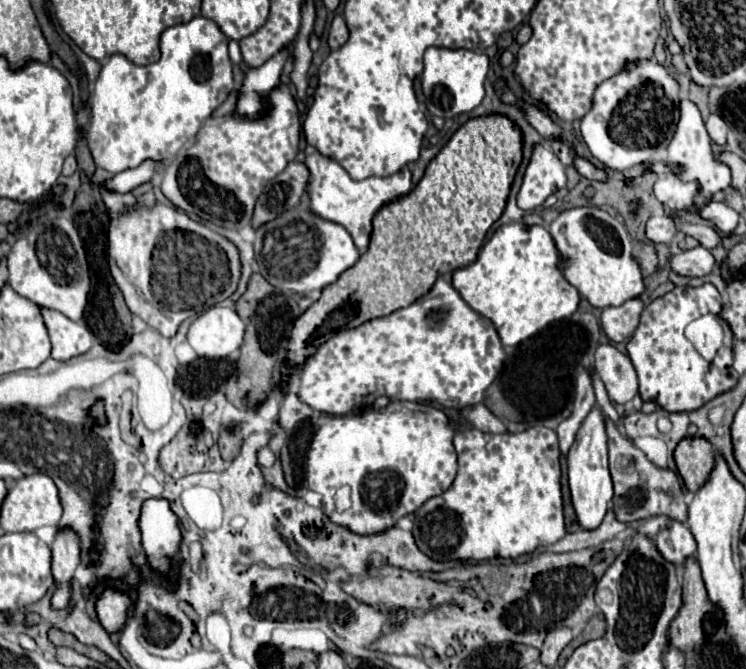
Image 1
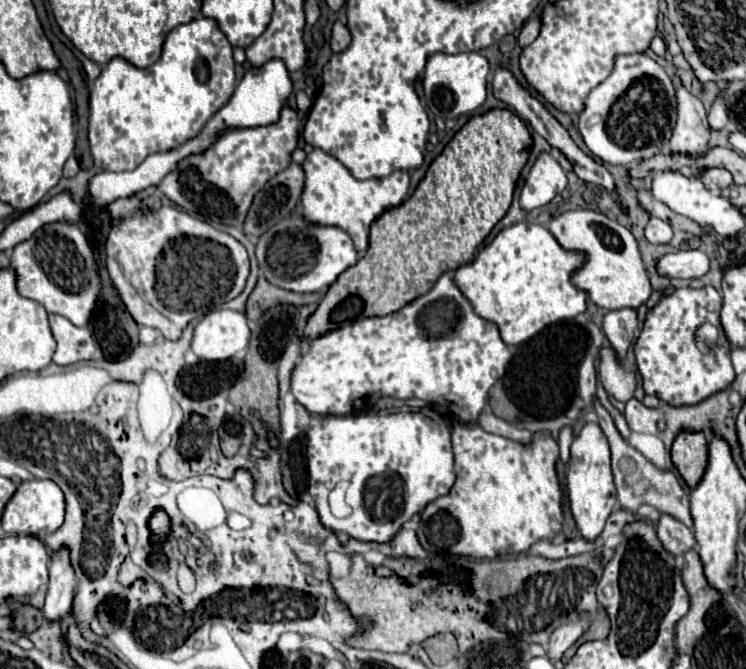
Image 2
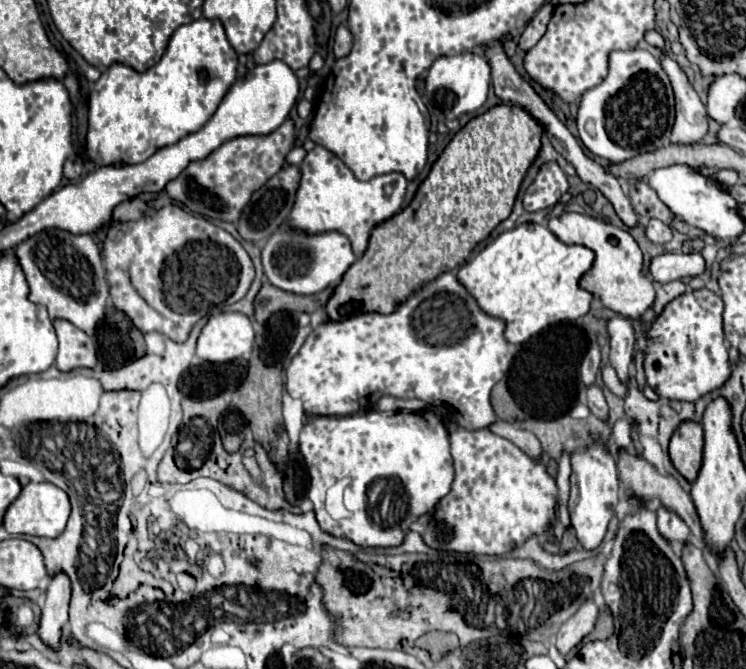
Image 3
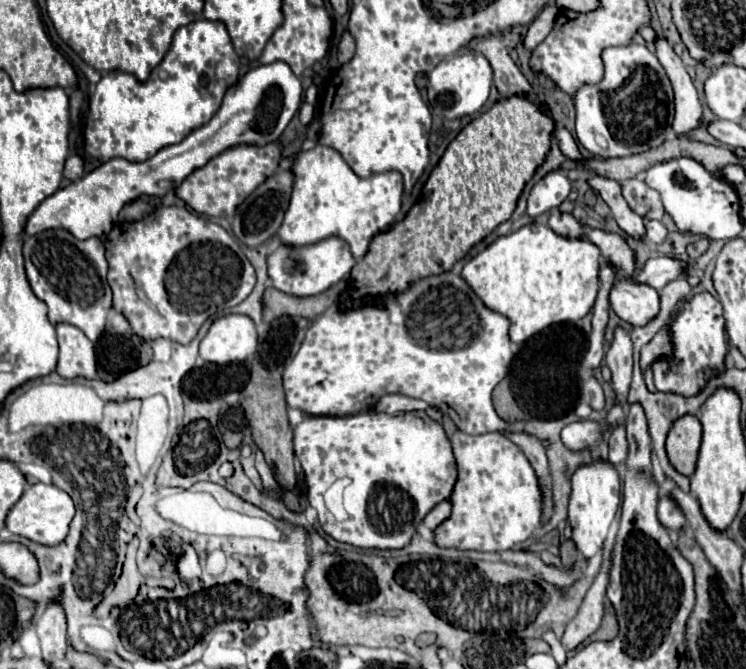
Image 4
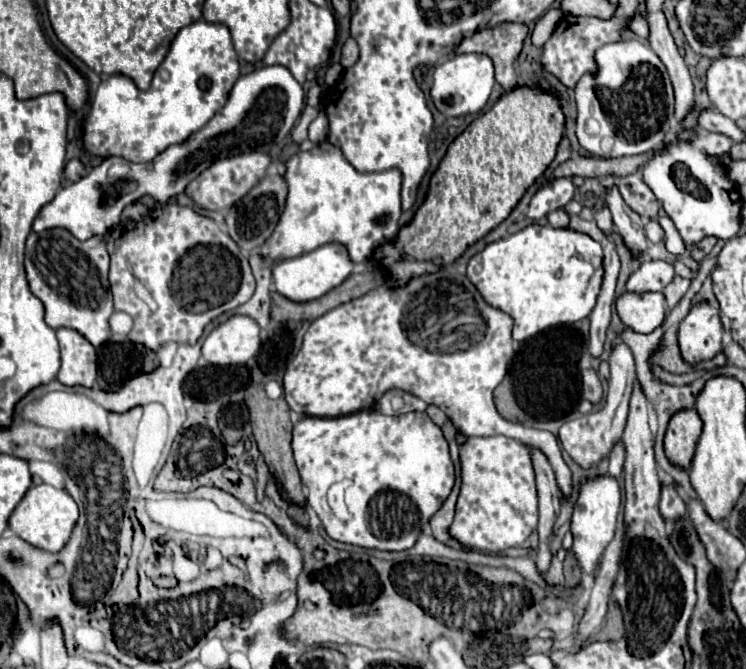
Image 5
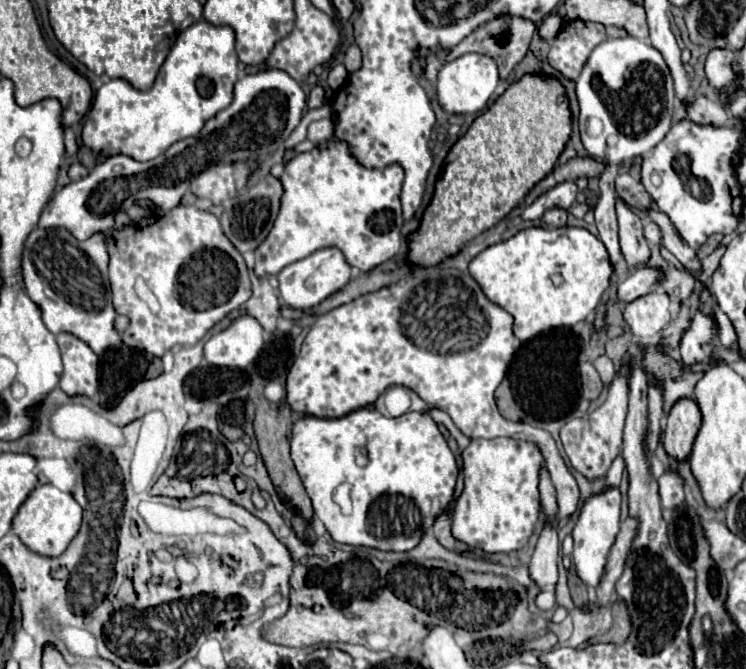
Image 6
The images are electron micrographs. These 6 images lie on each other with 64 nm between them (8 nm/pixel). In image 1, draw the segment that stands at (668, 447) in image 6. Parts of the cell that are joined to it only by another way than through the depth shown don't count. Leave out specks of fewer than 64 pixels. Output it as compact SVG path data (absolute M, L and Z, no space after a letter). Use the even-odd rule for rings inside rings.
M684 438L676 446L674 460L690 492L696 492L696 488L704 486L704 482L708 480L708 472L712 472L714 458L716 452L706 438Z

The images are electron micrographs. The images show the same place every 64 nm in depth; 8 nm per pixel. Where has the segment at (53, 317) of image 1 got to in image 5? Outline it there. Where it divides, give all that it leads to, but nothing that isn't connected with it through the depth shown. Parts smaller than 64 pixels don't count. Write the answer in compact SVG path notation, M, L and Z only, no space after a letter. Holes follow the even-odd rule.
M58 328L60 342L60 372L58 380L66 386L94 386L96 382L96 350L94 346L72 328Z

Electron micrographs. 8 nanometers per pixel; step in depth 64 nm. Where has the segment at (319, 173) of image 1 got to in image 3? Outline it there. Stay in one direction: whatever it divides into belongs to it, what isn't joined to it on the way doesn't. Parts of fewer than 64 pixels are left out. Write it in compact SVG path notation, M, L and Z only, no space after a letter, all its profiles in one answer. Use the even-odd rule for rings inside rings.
M316 146L312 152L306 154L300 170L302 182L296 192L296 202L290 214L292 220L288 226L308 234L338 230L350 238L352 250L358 258L364 254L368 246L372 228L388 220L402 208L402 200L408 186L406 176L400 172L374 176L372 180L362 182L350 172L350 168L338 156L334 156L330 150L322 146Z

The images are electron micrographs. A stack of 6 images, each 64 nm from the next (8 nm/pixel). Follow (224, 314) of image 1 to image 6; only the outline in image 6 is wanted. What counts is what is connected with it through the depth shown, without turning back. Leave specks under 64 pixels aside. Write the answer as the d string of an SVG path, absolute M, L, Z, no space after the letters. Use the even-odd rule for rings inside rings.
M238 316L228 328L210 336L204 358L212 366L246 368L262 350L262 326L252 316Z

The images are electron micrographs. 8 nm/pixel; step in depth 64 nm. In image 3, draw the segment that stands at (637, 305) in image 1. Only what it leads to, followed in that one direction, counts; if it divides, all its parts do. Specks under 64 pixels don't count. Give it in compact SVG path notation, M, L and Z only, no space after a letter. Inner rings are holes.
M616 314L608 320L608 336L610 336L610 364L618 372L622 382L628 380L628 364L632 360L634 350L634 328L628 316Z

